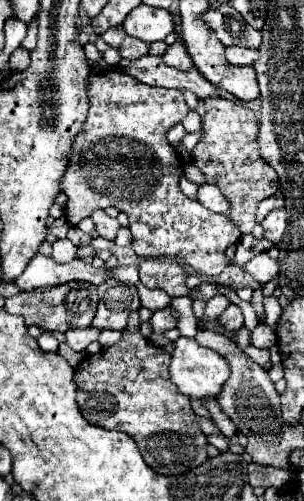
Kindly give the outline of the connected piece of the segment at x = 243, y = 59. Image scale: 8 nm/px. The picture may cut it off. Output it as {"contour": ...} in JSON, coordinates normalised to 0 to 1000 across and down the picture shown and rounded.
{"contour":[[[747,92],[740,96],[740,112],[747,112],[747,124],[753,128],[773,128],[773,132],[826,132],[852,116],[852,104],[845,100],[826,100],[826,96]]]}

